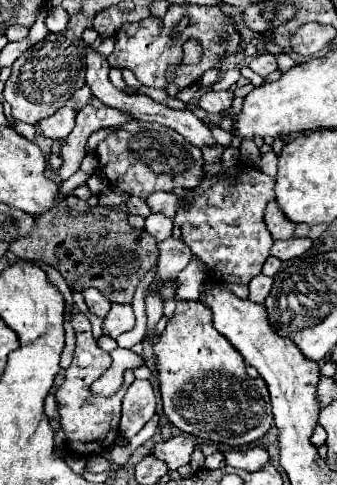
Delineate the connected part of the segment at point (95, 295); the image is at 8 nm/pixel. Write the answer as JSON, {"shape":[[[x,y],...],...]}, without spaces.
{"shape":[[[84,289],[82,295],[84,295],[84,301],[86,301],[88,309],[90,309],[94,315],[98,315],[98,317],[104,319],[106,313],[108,313],[108,309],[110,309],[110,301],[108,301],[98,289]]]}

